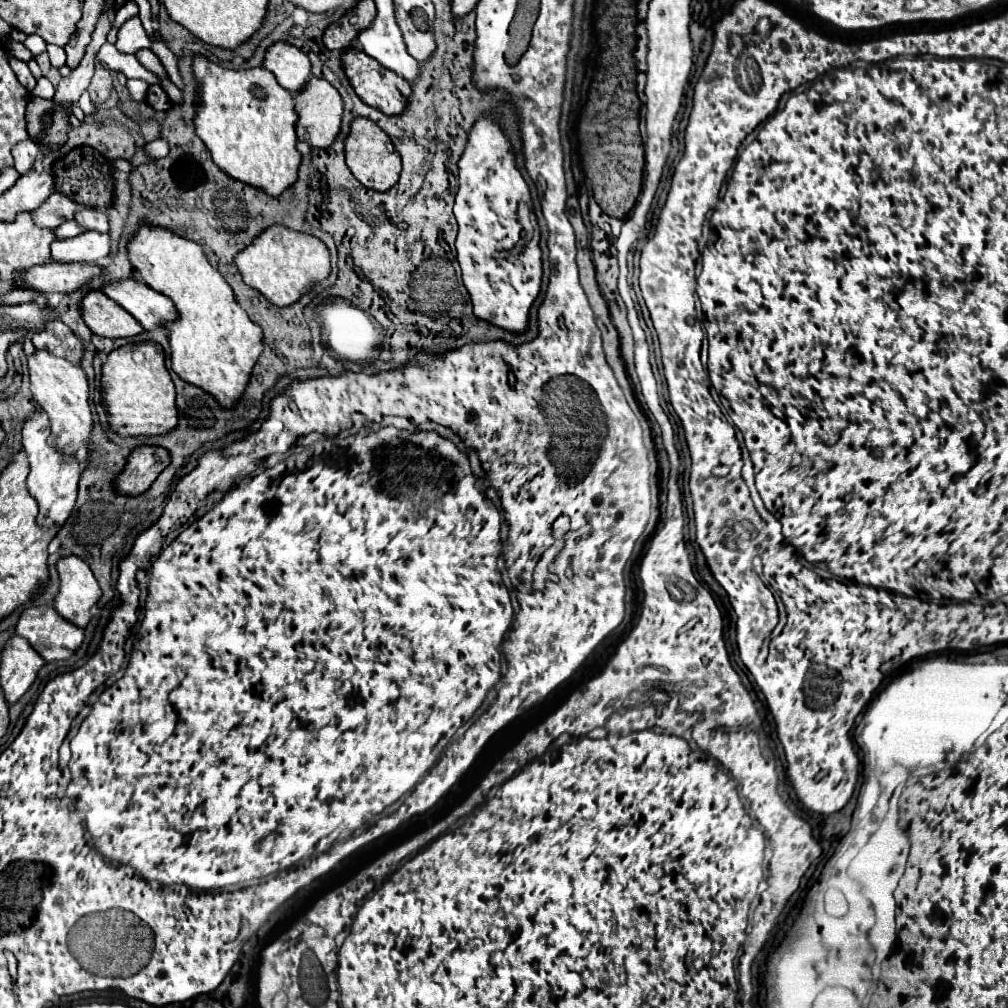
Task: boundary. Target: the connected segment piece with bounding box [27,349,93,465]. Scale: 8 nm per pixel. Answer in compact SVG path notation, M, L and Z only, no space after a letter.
M37 349L33 355L27 357L27 361L29 361L33 399L47 411L51 431L53 435L57 435L57 447L65 455L73 455L81 461L81 465L85 465L87 451L91 451L89 433L93 425L91 409L87 405L89 397L87 375L79 365L71 365L71 361L63 361L61 357L51 357L51 353L43 353L43 349Z

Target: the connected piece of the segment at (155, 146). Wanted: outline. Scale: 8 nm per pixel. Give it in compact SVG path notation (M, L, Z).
M158 138L150 143L146 143L144 146L145 151L149 157L153 159L159 159L159 157L165 157L169 153L168 143L161 138Z

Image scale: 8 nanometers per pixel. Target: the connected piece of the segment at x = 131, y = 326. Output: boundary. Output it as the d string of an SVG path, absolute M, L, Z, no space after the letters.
M89 291L81 299L81 317L91 333L101 337L131 337L143 331L121 305L115 305L115 301L101 291Z

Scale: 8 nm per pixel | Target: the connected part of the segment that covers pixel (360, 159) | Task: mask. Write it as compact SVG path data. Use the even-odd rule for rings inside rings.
M355 117L355 121L351 123L351 131L345 137L345 161L347 161L347 167L351 169L351 173L355 175L355 179L361 181L367 189L387 191L399 179L401 157L399 157L397 149L393 147L387 133L383 133L383 129L379 129L367 117Z

